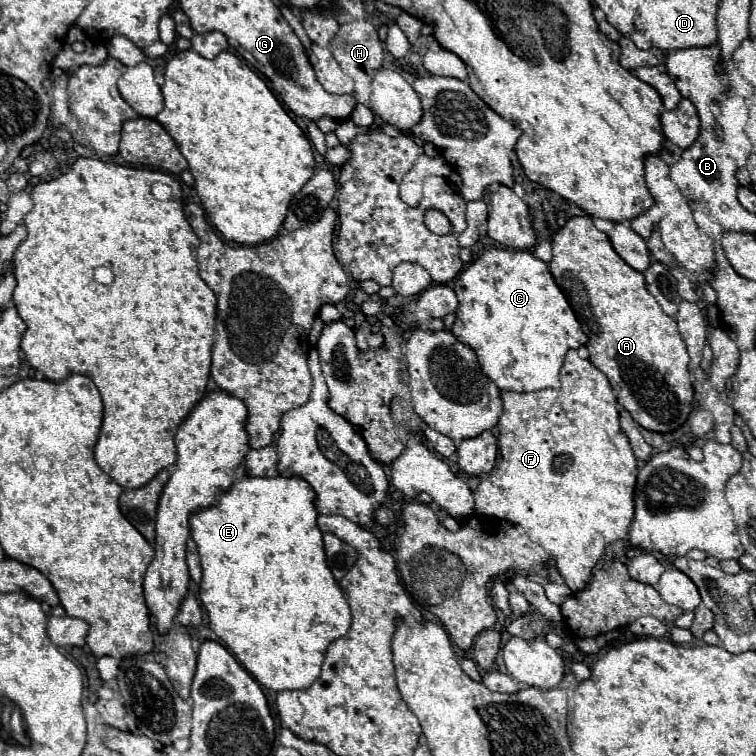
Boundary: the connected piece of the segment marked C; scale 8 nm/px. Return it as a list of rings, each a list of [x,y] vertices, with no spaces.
[[[488,250],[480,260],[468,264],[462,270],[462,274],[458,276],[458,288],[454,282],[454,292],[460,300],[460,306],[456,310],[458,318],[452,326],[452,332],[462,342],[474,348],[484,374],[494,380],[500,390],[532,392],[542,388],[558,388],[558,374],[562,368],[564,354],[570,348],[580,348],[588,344],[588,336],[580,330],[566,296],[556,286],[554,276],[550,274],[550,266],[528,250]]]

